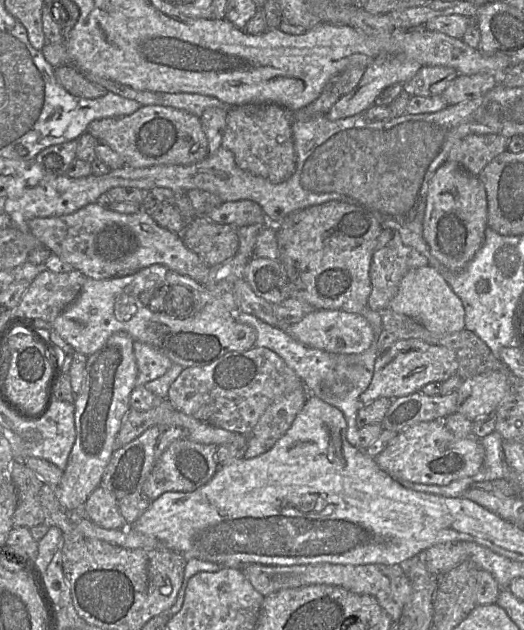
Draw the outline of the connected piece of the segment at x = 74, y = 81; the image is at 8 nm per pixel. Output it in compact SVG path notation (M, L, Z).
M65 65L54 69L57 82L73 96L96 99L108 92L102 86L87 80L86 76L72 65Z

